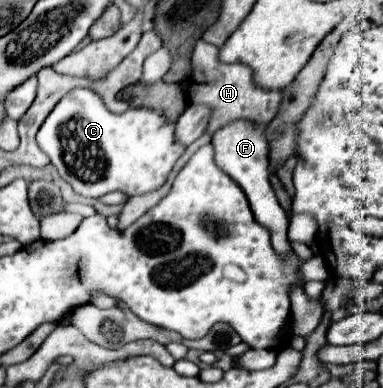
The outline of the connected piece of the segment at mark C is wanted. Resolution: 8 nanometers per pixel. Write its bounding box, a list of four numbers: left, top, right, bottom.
[37,88,185,198]

